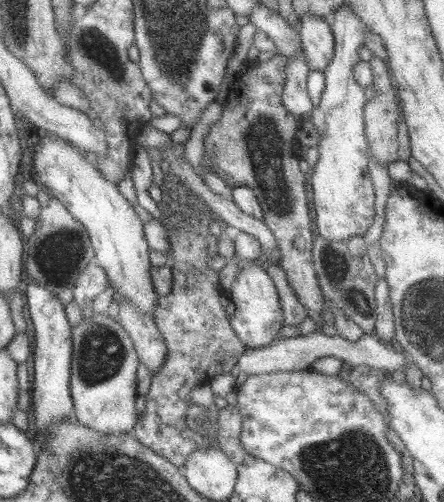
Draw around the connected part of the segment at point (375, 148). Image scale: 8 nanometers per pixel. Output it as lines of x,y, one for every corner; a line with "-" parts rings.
375,57
370,63
375,75
373,89
376,93
369,99
365,107
366,132
370,141
369,153
375,161
385,166
392,163
392,161
399,160
400,141
398,141
398,133
400,133
400,116
404,115
404,113
400,112
402,103
388,61

